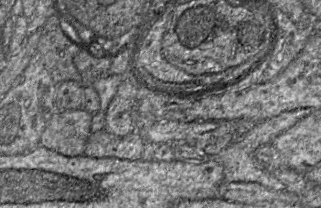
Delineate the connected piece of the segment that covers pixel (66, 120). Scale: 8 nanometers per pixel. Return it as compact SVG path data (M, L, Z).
M84 108L56 110L49 119L40 138L40 146L67 157L84 153L92 133L92 114Z

